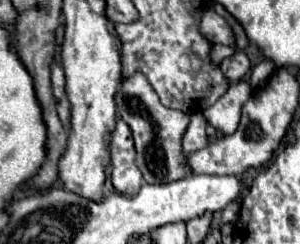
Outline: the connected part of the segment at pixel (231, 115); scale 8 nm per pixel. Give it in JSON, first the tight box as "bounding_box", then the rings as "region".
{"bounding_box":[203,80,251,134],"region":[[[245,80],[231,82],[227,92],[223,96],[219,96],[219,100],[213,106],[203,110],[203,116],[207,118],[207,122],[211,126],[221,130],[223,134],[231,134],[239,126],[241,108],[249,100],[249,96],[251,96],[249,82],[245,82]]]}

